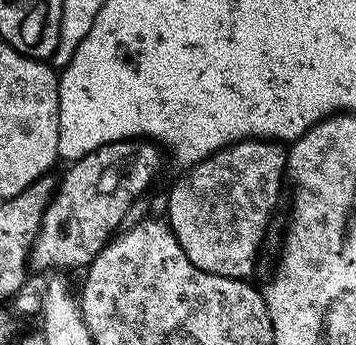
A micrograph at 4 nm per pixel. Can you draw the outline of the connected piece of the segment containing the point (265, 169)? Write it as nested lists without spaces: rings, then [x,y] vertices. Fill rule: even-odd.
[[[253,139],[237,141],[219,149],[205,161],[191,166],[189,177],[184,177],[168,193],[168,214],[166,220],[172,226],[172,234],[178,239],[186,259],[207,273],[223,277],[251,278],[256,269],[256,256],[260,253],[260,244],[268,233],[268,224],[280,205],[280,192],[286,182],[286,149],[283,144]]]

